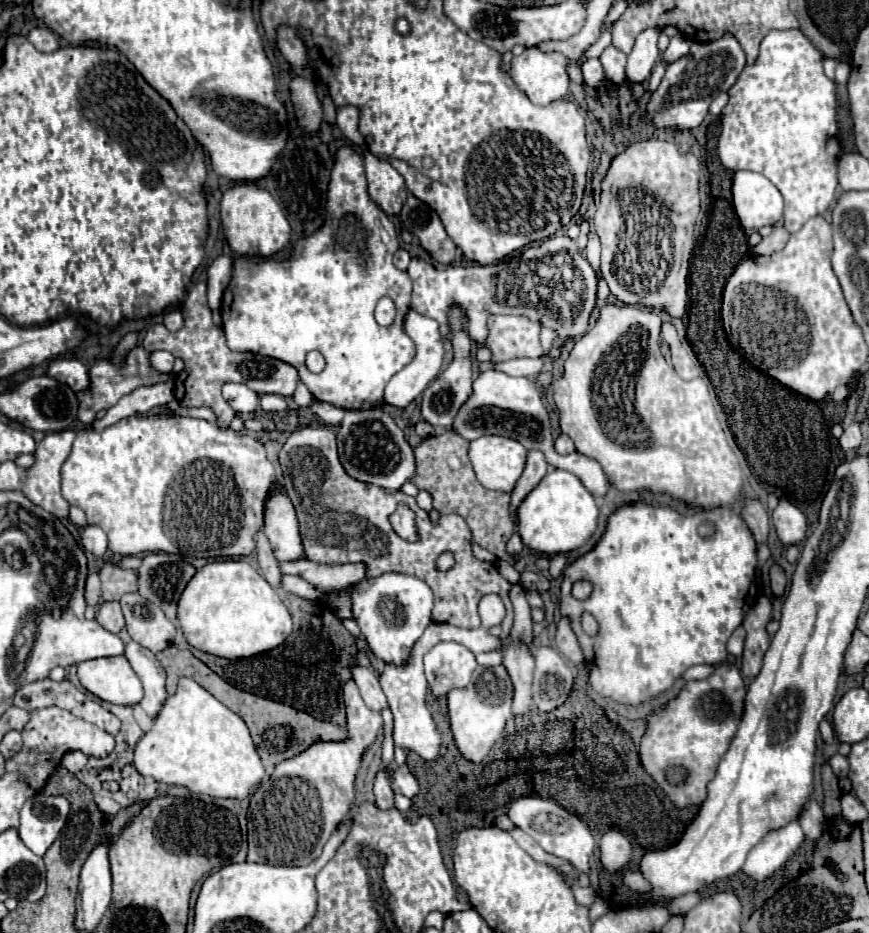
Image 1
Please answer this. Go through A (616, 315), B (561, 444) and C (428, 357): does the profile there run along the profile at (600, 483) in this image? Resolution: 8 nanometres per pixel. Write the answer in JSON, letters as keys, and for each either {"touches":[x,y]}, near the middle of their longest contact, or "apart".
{"A":{"touches":[606,477]},"B":{"touches":[555,449]},"C":"apart"}

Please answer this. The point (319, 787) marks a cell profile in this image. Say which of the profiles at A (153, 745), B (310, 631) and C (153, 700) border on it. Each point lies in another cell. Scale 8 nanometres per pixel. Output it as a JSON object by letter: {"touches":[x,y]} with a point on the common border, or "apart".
{"A":{"touches":[257,787]},"B":{"touches":[343,701]},"C":"apart"}

